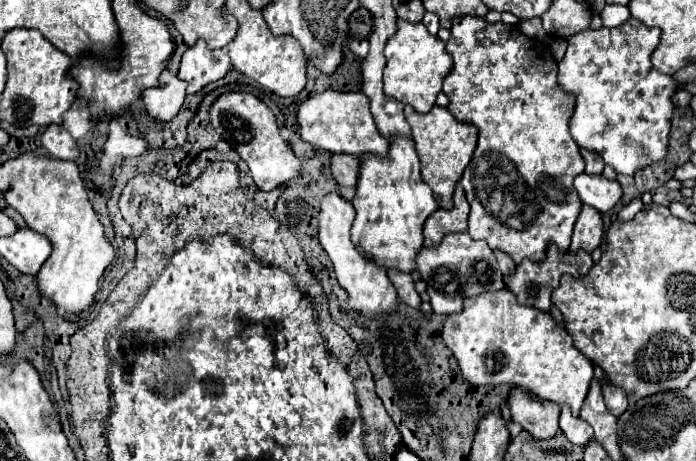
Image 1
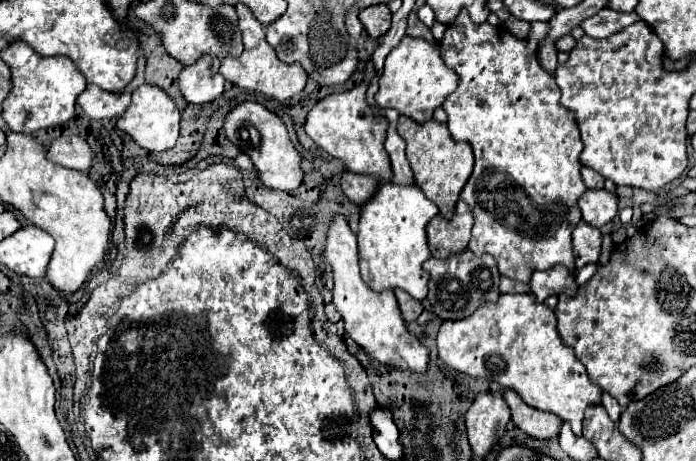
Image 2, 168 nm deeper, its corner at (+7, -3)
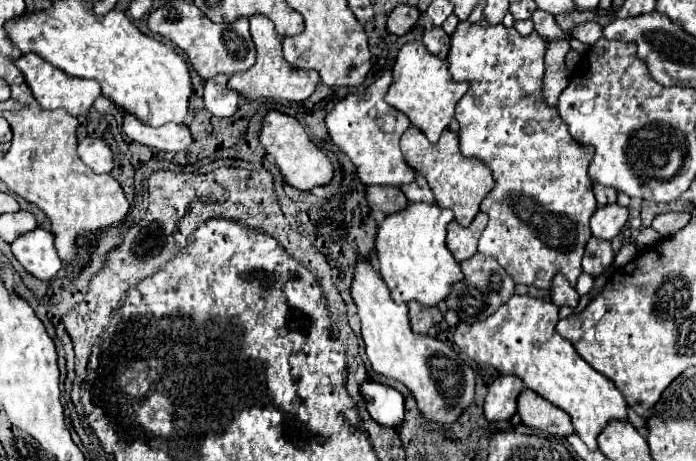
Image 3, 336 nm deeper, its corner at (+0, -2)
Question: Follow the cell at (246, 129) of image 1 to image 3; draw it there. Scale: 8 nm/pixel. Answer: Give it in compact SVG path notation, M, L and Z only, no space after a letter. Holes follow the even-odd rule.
M270 110L262 120L262 126L258 132L258 142L262 144L266 154L276 160L276 166L280 168L284 180L290 186L294 186L296 190L310 190L314 186L324 186L332 180L334 168L332 168L328 156L322 150L318 150L318 146L308 138L308 134L304 132L304 128L300 126L300 122L296 118Z

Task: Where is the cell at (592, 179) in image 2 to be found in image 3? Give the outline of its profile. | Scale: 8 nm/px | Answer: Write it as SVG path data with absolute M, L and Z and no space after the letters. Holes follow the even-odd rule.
M594 182L594 194L596 194L598 206L604 206L604 204L612 204L612 202L616 202L616 190L612 190L610 186L600 186L598 182Z

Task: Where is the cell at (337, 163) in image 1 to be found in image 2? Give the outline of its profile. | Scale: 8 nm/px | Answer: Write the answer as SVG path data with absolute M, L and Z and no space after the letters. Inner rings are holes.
M347 171L343 175L341 185L343 185L341 189L345 191L345 195L357 205L363 205L365 201L369 201L373 197L373 193L377 191L377 179L373 179L369 175L357 175L351 171Z

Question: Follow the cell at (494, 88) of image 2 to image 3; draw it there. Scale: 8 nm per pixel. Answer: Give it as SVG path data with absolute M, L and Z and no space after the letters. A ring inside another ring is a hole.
M480 6L474 8L468 20L458 22L450 40L450 72L454 80L470 84L468 92L456 106L456 120L460 122L460 152L470 158L480 158L490 168L496 182L480 204L480 210L486 212L490 220L480 236L478 252L496 258L516 284L550 288L552 276L564 274L568 282L576 286L576 280L582 274L580 260L584 256L584 246L592 236L590 216L596 210L596 198L588 174L592 146L576 142L556 106L544 102L542 80L546 42L540 40L536 32L520 36L514 28L488 24Z

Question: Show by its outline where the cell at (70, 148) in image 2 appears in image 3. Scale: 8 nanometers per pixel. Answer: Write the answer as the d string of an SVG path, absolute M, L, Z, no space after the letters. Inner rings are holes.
M86 136L84 140L80 140L78 142L78 156L86 166L90 166L98 174L112 170L112 150L100 138Z

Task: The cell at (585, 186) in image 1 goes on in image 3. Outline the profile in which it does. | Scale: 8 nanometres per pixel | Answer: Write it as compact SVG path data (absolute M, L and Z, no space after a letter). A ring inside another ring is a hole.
M612 204L612 206L600 206L592 218L590 218L590 226L592 226L592 234L596 238L604 238L604 240L612 240L626 224L628 220L628 208Z

